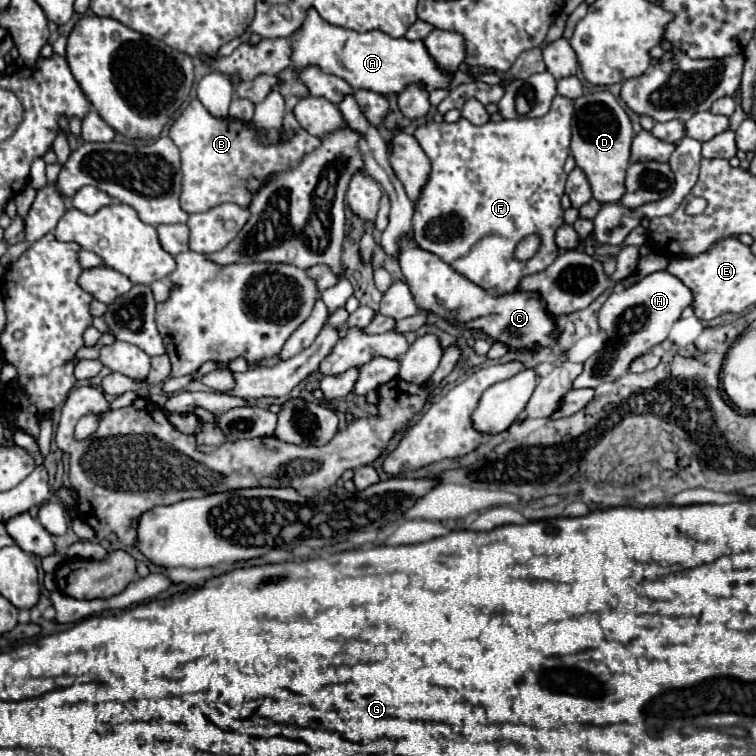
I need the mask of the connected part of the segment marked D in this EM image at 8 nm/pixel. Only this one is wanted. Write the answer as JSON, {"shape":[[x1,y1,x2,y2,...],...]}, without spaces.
{"shape":[[609,91,589,93,575,99,571,153,577,167,587,175,593,197,601,203,615,203,625,193,625,171,629,167,629,149,633,141,633,127,629,115]]}

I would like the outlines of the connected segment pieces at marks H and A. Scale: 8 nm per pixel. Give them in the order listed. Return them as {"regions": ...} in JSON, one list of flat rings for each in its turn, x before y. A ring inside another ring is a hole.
{"regions":[[[669,271,651,273,643,277,639,283,629,285,627,289,615,289,599,311,601,331,605,331,607,341,601,351,597,351,585,361,583,373,573,381,573,387,597,387,601,383,613,381,613,377,621,377,623,373,627,373,635,357,651,351,655,345,667,339,673,323,681,317,681,311,691,301,691,289]],[[309,9,303,25,291,35,291,61,295,69,319,67,323,73,331,73,353,83,353,89,369,89,381,95,401,93,409,83,425,83,427,91,437,87,449,87,451,73,443,73,429,57,423,41,409,41,405,37,393,39,383,31,357,33,345,27,327,23,315,9]]]}

